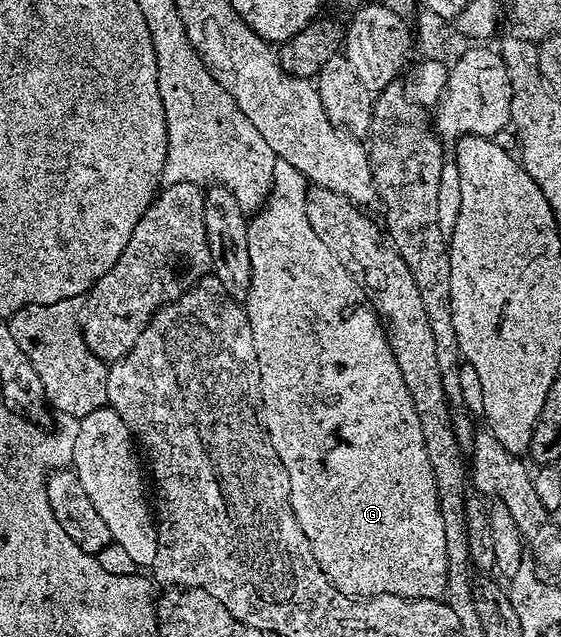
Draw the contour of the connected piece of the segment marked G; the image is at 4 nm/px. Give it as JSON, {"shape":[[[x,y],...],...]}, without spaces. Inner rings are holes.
{"shape":[[[281,161],[274,164],[274,184],[270,190],[270,196],[266,198],[266,204],[259,211],[253,212],[252,218],[247,222],[248,229],[248,261],[250,262],[250,288],[248,289],[248,297],[244,301],[246,316],[252,325],[252,341],[256,345],[256,357],[258,362],[262,364],[262,381],[265,390],[274,400],[270,403],[270,420],[265,420],[264,426],[267,435],[270,436],[272,445],[276,449],[276,453],[280,457],[280,461],[284,465],[284,469],[288,473],[288,481],[290,482],[290,504],[296,513],[296,521],[300,521],[300,529],[304,533],[304,537],[308,537],[308,545],[312,545],[312,553],[316,557],[316,561],[320,565],[320,569],[332,581],[332,585],[336,585],[336,589],[340,589],[344,594],[351,597],[373,597],[376,595],[399,595],[405,599],[418,599],[422,595],[438,595],[438,590],[446,587],[446,550],[444,549],[444,521],[440,521],[440,509],[438,508],[438,494],[436,493],[436,481],[432,473],[432,465],[428,461],[428,449],[424,449],[424,433],[420,429],[420,417],[416,417],[416,405],[412,405],[412,397],[408,393],[408,385],[404,385],[404,377],[400,373],[400,365],[396,365],[396,357],[390,351],[390,341],[384,330],[383,324],[380,322],[379,316],[376,314],[373,306],[369,302],[364,301],[364,292],[360,286],[359,280],[348,270],[340,265],[340,261],[336,261],[336,257],[332,257],[332,253],[328,253],[327,247],[320,241],[320,237],[316,237],[316,233],[312,233],[312,225],[308,225],[308,215],[306,213],[306,193],[308,190],[308,181],[297,171],[292,165]],[[352,345],[358,345],[358,395],[350,395],[350,381],[342,381],[342,395],[334,395],[334,387],[320,387],[320,391],[314,391],[312,385],[310,391],[302,391],[308,386],[308,377],[305,375],[314,375],[318,373],[318,363],[340,363],[340,361],[352,361]],[[269,359],[279,359],[282,363],[268,363]],[[297,399],[306,402],[306,420],[299,425],[296,420],[290,419],[290,403],[294,403]]]}

